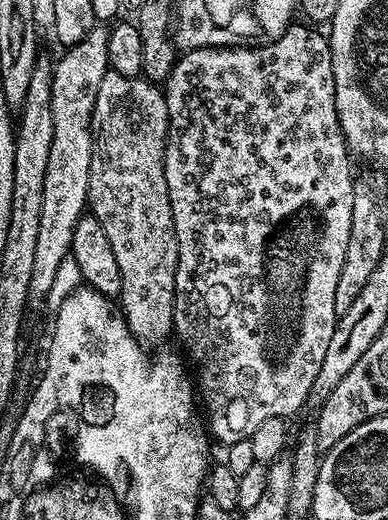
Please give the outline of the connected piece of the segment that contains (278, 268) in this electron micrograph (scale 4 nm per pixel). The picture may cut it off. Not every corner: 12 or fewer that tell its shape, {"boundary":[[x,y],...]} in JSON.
{"boundary":[[309,24],[164,81],[211,438],[305,401],[355,174]]}

